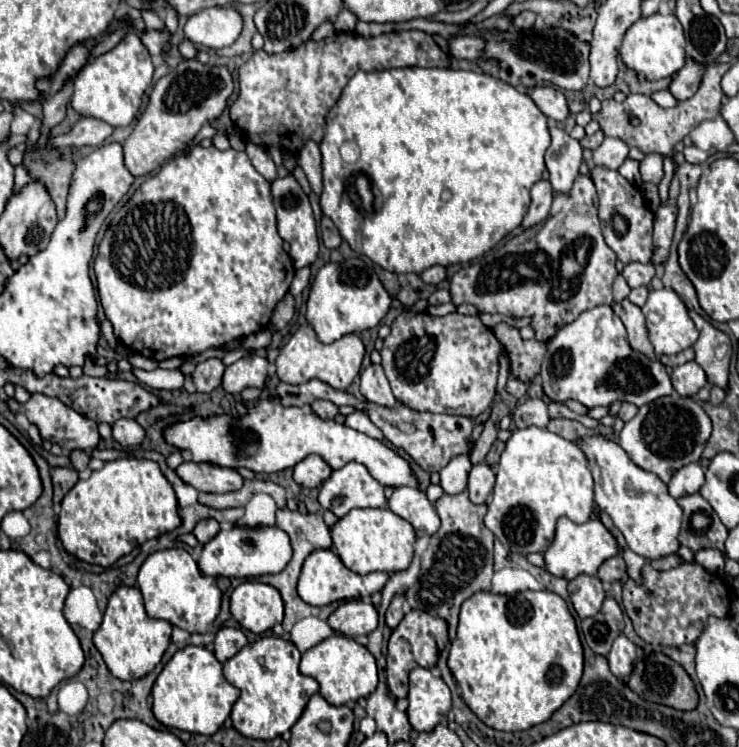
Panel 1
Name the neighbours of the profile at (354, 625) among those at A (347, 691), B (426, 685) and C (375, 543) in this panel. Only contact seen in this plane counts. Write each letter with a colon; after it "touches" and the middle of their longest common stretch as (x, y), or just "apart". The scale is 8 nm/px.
A: touches (344, 635)
B: apart
C: apart

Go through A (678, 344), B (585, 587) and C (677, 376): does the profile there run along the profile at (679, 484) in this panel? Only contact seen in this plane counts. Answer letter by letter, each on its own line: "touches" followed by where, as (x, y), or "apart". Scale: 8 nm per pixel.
A: apart
B: apart
C: apart

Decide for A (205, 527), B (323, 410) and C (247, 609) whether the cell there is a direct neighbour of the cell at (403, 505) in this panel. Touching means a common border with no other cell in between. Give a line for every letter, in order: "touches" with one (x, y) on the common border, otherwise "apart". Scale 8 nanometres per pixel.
A: apart
B: apart
C: apart

